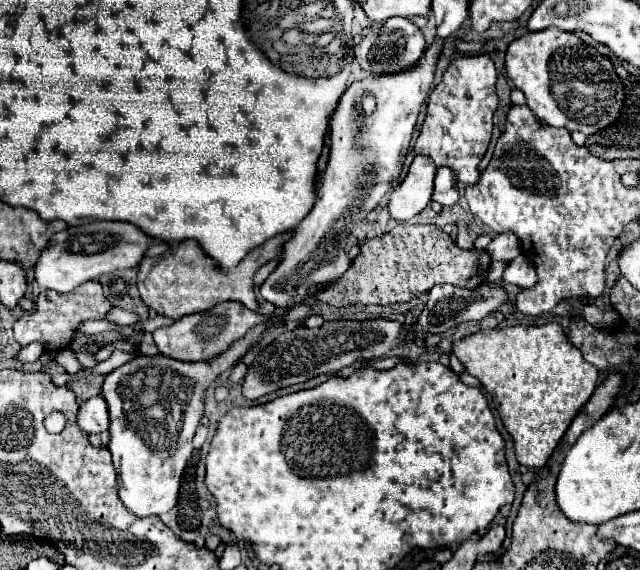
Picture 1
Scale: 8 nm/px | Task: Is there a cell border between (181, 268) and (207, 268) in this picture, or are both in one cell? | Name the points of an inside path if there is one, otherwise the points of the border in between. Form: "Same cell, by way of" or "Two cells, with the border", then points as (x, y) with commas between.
Same cell, by way of (196, 276)

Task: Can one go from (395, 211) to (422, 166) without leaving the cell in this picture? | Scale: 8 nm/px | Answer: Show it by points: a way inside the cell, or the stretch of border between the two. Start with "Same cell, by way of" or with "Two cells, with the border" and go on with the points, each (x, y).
Same cell, by way of (415, 191)

